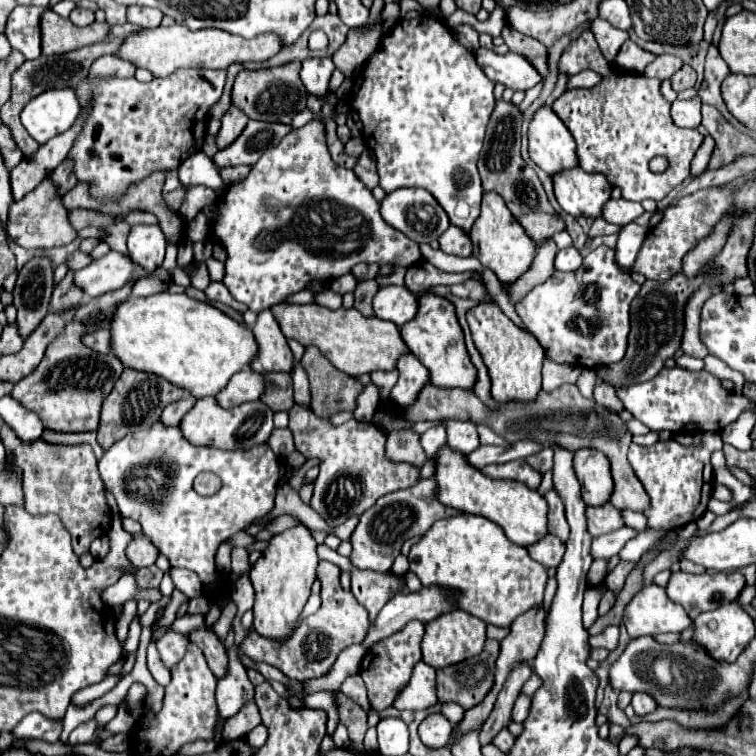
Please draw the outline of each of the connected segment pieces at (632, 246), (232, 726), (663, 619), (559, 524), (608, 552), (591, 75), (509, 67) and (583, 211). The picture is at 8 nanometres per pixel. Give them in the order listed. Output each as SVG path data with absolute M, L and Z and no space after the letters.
M627 223L619 231L619 241L617 241L617 247L615 247L615 259L621 267L633 265L645 235L647 235L647 227L639 227L637 223Z
M247 701L237 715L229 717L223 725L223 739L239 739L239 737L247 737L247 733L257 727L261 723L261 715L259 709L255 705L255 701Z
M651 583L643 587L631 603L625 607L625 627L629 637L677 633L691 625L689 615L677 603L673 603L665 589Z
M549 489L545 493L545 499L549 503L549 533L561 537L563 541L567 541L567 535L569 535L569 525L567 525L567 519L565 519L565 505L563 505L563 499L559 497L557 489Z
M621 527L617 533L610 533L599 537L594 537L591 544L591 555L595 555L595 559L611 559L613 555L617 555L623 545L633 539L637 535L635 529L631 527Z
M581 71L581 73L577 73L577 75L573 75L573 77L569 79L567 89L573 89L573 87L591 89L591 87L595 87L595 85L601 83L601 81L603 81L603 77L601 77L599 73L595 73L595 71Z
M481 47L475 57L479 59L479 65L483 67L485 75L489 75L489 79L493 79L495 83L503 83L505 87L511 87L515 91L527 91L541 81L537 69L527 61L527 57L519 53L497 55L495 51Z
M581 167L555 175L553 185L561 209L573 215L575 219L601 217L603 207L611 199L611 189L613 189L607 177L591 175Z

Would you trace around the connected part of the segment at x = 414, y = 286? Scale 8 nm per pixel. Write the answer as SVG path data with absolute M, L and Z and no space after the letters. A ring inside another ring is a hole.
M423 261L419 265L415 265L413 269L407 271L405 275L405 285L409 291L413 293L421 293L427 291L433 285L443 285L443 283L463 283L467 281L471 275L481 275L479 271L467 271L467 273L445 273L439 271L437 267L433 267L429 261Z

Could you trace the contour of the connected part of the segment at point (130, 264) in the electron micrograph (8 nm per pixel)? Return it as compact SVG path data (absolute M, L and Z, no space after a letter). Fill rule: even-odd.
M109 251L105 257L79 269L75 273L75 283L83 287L87 297L99 297L103 293L121 289L131 279L137 281L149 275L153 273L139 267L133 259L129 259L129 255L119 251Z

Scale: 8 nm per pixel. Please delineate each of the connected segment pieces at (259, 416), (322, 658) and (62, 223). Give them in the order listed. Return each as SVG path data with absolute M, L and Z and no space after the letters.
M201 397L197 403L183 415L179 429L183 431L183 437L193 445L205 445L205 447L223 447L223 449L251 449L255 445L261 445L269 439L273 431L273 411L261 403L251 401L243 403L233 409L221 409L213 397Z
M319 561L317 567L317 579L321 583L321 607L311 617L303 619L289 639L277 641L277 639L261 639L259 633L251 631L243 643L241 651L253 661L265 661L277 669L281 669L291 679L313 679L329 671L329 667L335 663L337 655L363 639L369 627L369 613L367 609L355 599L353 593L347 593L339 585L341 569L329 561Z
M45 177L39 187L29 191L21 201L15 201L10 206L7 233L11 239L15 239L15 243L25 249L53 249L77 239L77 231L69 221L69 211L63 205L63 195L49 177Z

